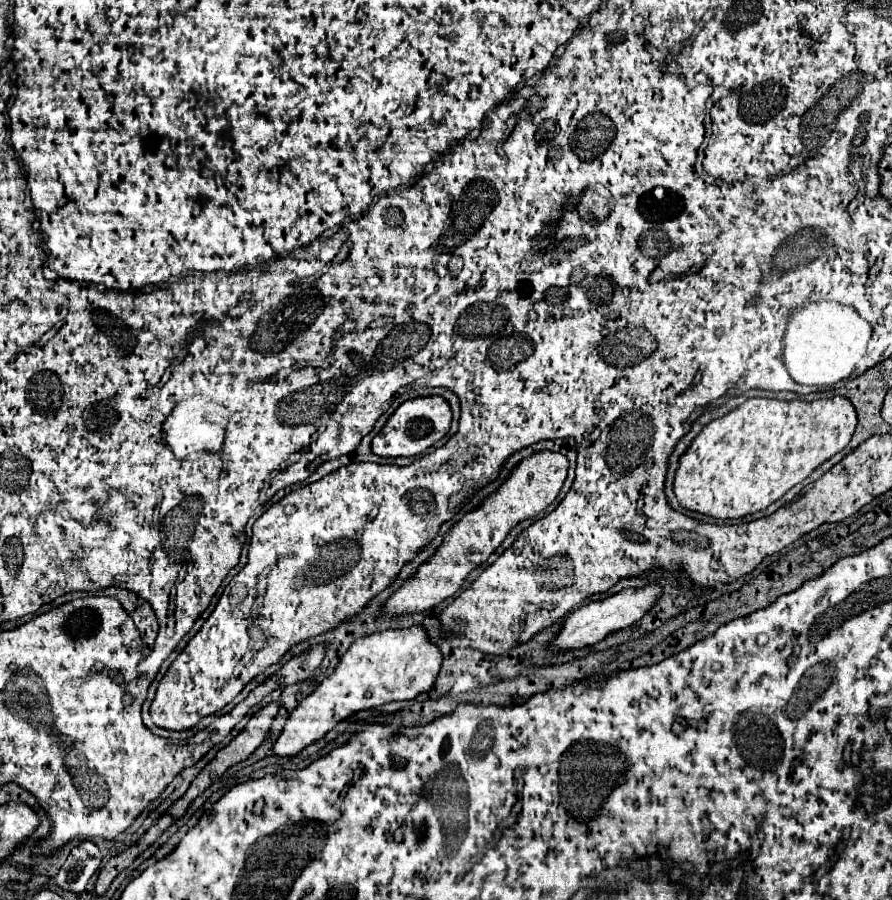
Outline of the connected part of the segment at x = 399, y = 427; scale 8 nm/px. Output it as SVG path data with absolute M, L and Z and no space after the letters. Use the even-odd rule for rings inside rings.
M426 396L426 398L406 400L390 416L386 426L374 436L372 452L376 456L384 456L384 458L422 454L426 448L436 444L448 432L450 422L452 422L452 412L450 412L448 402L442 396Z

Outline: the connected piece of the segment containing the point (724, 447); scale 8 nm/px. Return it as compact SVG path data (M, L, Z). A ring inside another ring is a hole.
M842 396L826 400L766 400L750 398L734 412L712 420L680 458L674 480L674 492L684 508L708 514L712 518L742 518L768 508L792 486L806 480L822 462L844 450L856 430L856 412Z

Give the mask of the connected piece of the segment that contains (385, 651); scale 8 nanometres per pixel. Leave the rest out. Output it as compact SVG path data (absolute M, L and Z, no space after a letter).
M420 626L384 630L358 638L342 656L336 670L290 714L282 734L272 746L274 754L296 756L306 746L322 740L338 722L356 712L378 708L394 700L414 700L418 694L430 692L440 672L440 664L442 654Z

